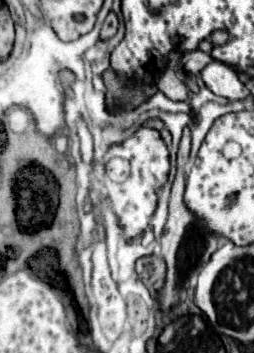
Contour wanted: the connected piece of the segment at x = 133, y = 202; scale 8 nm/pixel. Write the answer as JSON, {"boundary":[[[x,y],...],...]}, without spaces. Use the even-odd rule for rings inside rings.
{"boundary":[[[140,128],[132,138],[124,140],[120,146],[112,146],[106,152],[108,158],[108,176],[106,176],[106,190],[110,194],[110,208],[122,224],[122,230],[128,240],[136,238],[144,232],[144,226],[138,226],[136,220],[148,220],[156,208],[156,190],[164,186],[168,178],[170,158],[168,148],[162,142],[158,130]]]}

